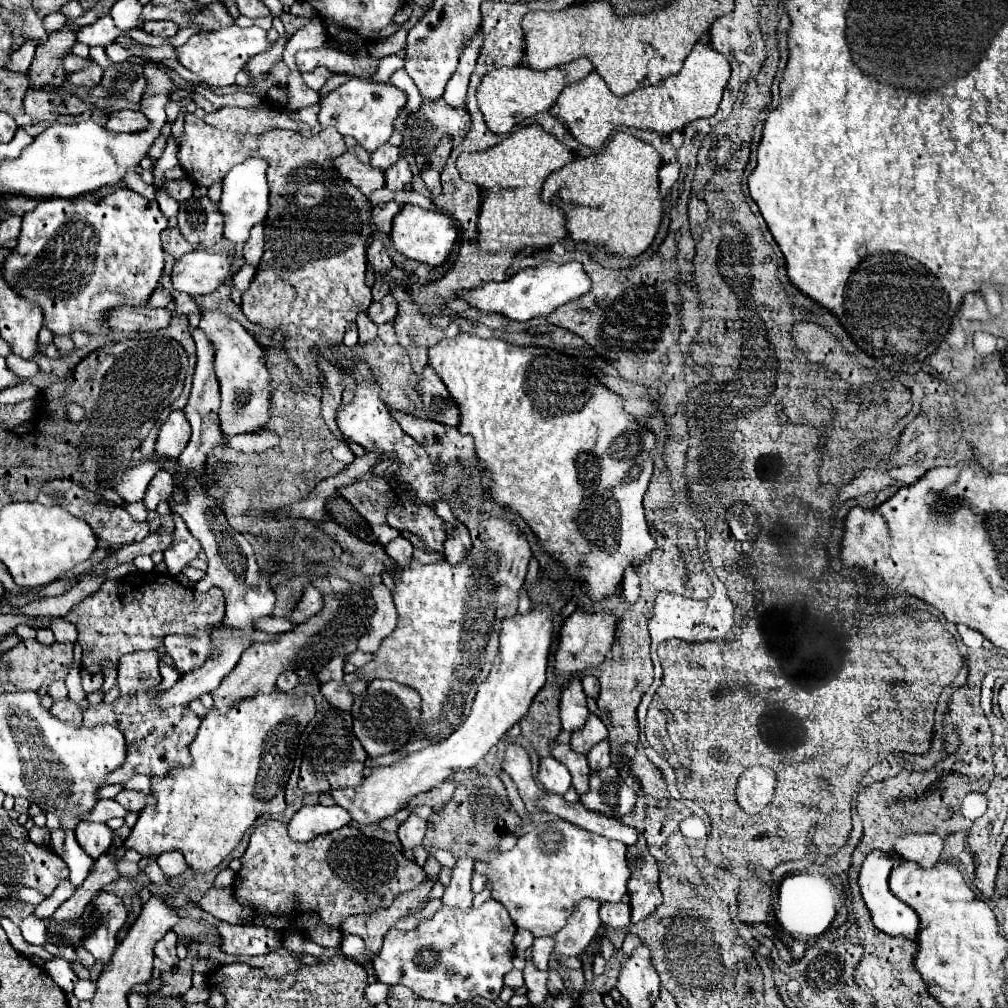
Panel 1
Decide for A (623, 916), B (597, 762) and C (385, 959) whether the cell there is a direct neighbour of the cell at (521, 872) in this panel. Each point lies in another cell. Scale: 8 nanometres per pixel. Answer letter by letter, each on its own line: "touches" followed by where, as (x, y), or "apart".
A: touches (611, 901)
B: apart
C: touches (507, 910)

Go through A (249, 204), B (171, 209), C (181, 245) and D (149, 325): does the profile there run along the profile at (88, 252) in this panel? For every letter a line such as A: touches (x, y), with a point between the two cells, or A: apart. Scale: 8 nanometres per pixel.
A: apart
B: touches (160, 210)
C: touches (160, 239)
D: touches (119, 307)

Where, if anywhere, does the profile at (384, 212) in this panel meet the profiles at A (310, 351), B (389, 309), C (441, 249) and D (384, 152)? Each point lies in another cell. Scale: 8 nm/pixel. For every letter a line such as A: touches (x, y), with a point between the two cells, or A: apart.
A: touches (370, 220)
B: apart
C: touches (393, 219)
D: apart

